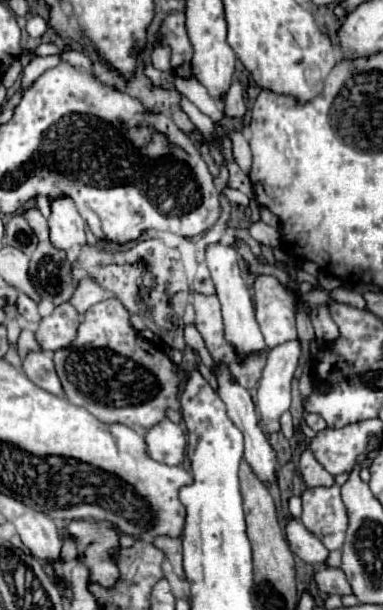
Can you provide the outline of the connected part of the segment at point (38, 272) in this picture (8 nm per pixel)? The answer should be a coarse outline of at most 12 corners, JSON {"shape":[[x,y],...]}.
{"shape":[[38,208],[26,220],[38,236],[30,282],[42,300],[64,304],[76,290],[72,264],[52,248]]}

